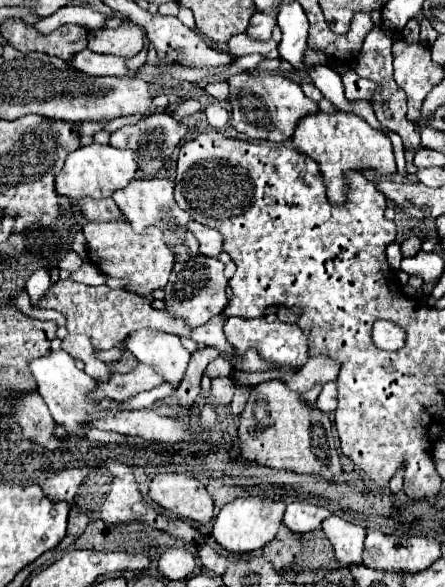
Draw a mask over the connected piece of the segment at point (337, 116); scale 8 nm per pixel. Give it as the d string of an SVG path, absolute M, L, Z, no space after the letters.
M312 112L296 124L292 142L296 144L296 150L312 156L322 168L322 176L326 180L328 188L328 198L336 204L340 204L344 198L344 172L348 170L362 170L362 168L376 168L382 174L394 174L396 172L396 162L394 162L394 152L392 152L392 142L386 134L380 130L374 130L364 118L352 114L352 112Z

